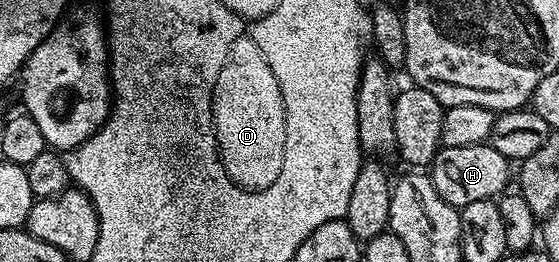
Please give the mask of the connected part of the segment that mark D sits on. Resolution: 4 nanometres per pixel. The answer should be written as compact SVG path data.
M242 36L231 46L226 66L215 83L211 113L216 147L236 187L263 191L280 177L287 145L287 111L280 83L258 39Z

